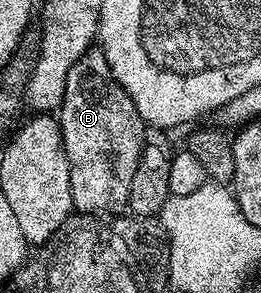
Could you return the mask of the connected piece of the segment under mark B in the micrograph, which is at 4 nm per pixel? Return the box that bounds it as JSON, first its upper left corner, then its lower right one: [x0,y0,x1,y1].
[58,46,144,214]

